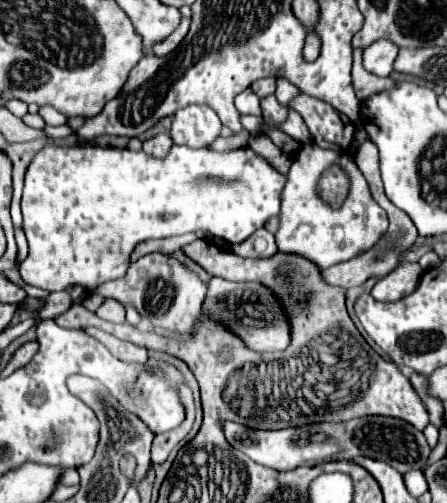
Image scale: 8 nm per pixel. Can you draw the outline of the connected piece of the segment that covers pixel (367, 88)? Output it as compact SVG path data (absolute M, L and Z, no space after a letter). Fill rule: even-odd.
M354 50L354 68L352 68L352 82L354 82L354 92L358 100L366 100L372 94L378 94L380 90L392 90L394 80L392 78L378 78L362 68L362 50Z

